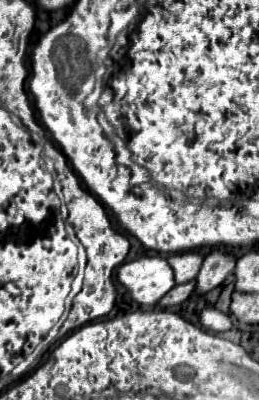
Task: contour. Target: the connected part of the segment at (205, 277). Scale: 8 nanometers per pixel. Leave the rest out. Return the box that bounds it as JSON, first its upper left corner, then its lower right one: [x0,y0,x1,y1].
[196,249,236,295]

